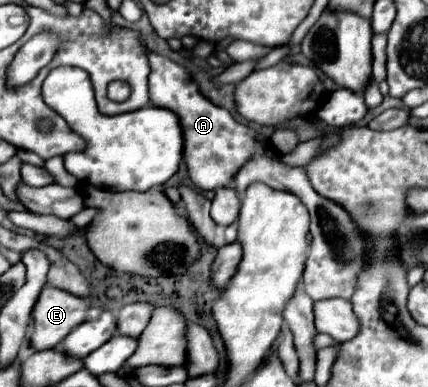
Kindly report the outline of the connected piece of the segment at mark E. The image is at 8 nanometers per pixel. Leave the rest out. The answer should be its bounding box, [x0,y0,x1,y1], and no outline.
[29,287,87,351]

